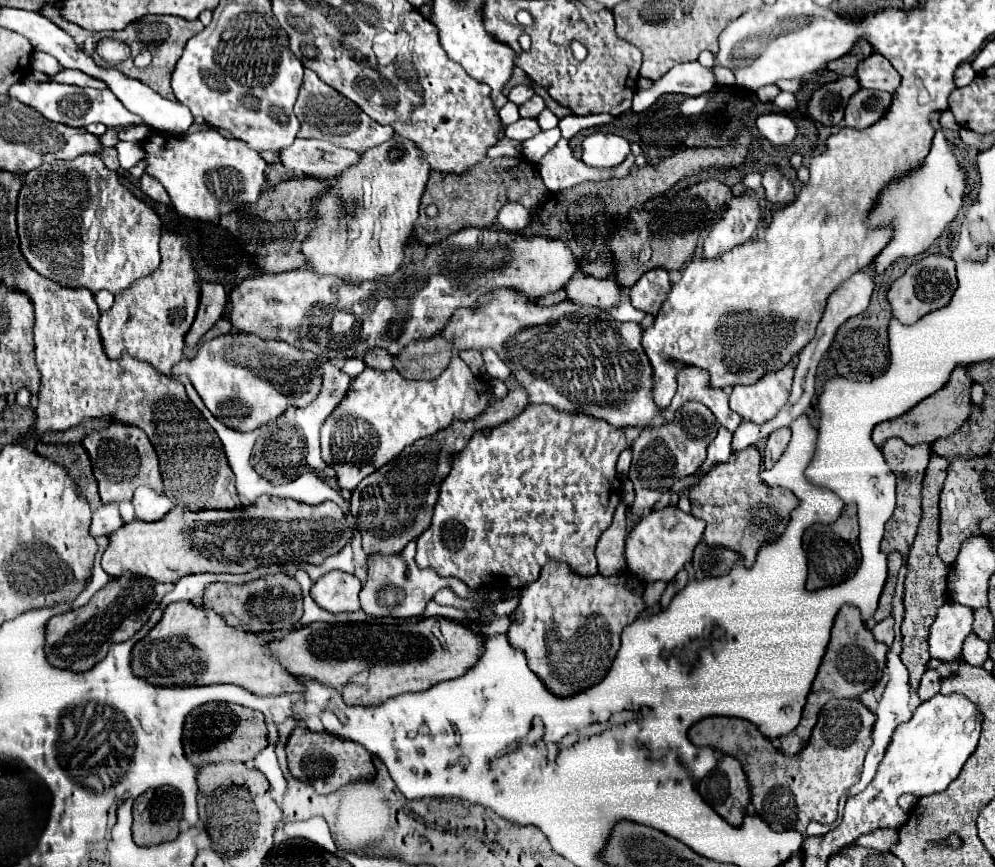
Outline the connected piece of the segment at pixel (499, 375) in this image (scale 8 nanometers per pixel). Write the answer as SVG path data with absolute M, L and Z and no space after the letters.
M486 348L486 350L482 350L482 356L484 356L484 364L486 364L486 374L490 378L494 378L494 380L508 380L510 368L500 360L500 356L494 350Z

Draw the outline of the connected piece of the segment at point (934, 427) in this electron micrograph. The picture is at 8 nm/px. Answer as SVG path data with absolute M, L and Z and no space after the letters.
M958 366L952 376L950 376L950 384L946 384L946 388L942 388L942 392L936 392L934 396L922 400L922 404L918 404L914 410L902 414L900 418L894 418L890 422L882 422L878 424L878 428L874 428L872 432L872 440L876 446L882 446L888 438L902 438L906 444L916 446L916 444L932 444L938 438L948 438L952 436L968 418L972 412L972 402L970 402L970 390L972 390L974 380L966 374L964 366Z

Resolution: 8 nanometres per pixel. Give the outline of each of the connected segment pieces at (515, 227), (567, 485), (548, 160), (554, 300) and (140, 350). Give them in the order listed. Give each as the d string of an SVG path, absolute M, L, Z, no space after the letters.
M508 203L502 207L502 212L498 213L497 219L504 230L520 232L520 230L524 230L528 226L530 214L520 203Z
M530 404L520 416L492 428L490 434L482 434L480 430L474 432L470 442L458 456L454 456L454 464L450 470L450 476L442 482L438 504L434 508L432 524L430 528L418 538L418 552L416 552L416 564L418 568L434 568L440 576L454 576L460 578L470 590L474 588L496 588L496 590L522 590L530 582L538 580L542 566L548 560L562 560L574 568L580 576L590 576L598 574L598 564L594 556L594 548L602 532L612 524L612 514L616 510L616 504L620 502L620 482L616 476L616 460L620 452L628 448L624 440L622 428L616 428L608 424L606 420L598 420L594 416L586 414L568 414L568 412L558 412L556 408L550 408L548 404Z
M560 138L558 144L536 164L542 182L550 192L560 192L564 188L572 188L580 182L598 182L608 178L624 178L630 174L634 166L634 156L630 154L616 168L595 168L582 164L582 160L574 158L572 149L566 138Z
M564 289L555 293L549 293L536 299L536 303L541 306L551 306L561 303L566 298Z
M162 230L160 254L160 268L118 292L114 306L108 312L102 312L98 330L104 354L110 356L110 360L118 360L124 352L128 352L132 358L148 362L160 374L168 376L170 368L182 360L184 336L194 322L200 302L200 280L188 252L188 242L182 236Z

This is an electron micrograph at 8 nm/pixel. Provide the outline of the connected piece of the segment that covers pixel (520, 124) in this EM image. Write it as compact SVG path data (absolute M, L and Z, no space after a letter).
M520 118L518 122L506 126L506 132L504 132L504 134L506 134L508 138L512 138L512 140L524 142L524 140L536 136L538 132L540 132L540 128L538 128L538 122L536 122L534 118Z

